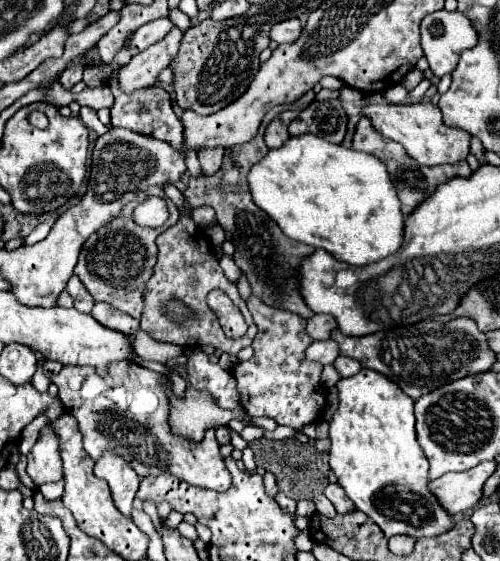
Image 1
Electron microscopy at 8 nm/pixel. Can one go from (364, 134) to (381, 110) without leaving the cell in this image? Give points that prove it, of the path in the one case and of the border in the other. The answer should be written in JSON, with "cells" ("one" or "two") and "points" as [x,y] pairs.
{"cells":"two","points":[[364,116],[369,119],[372,126],[383,137],[400,143],[417,163],[426,166],[440,165]]}

